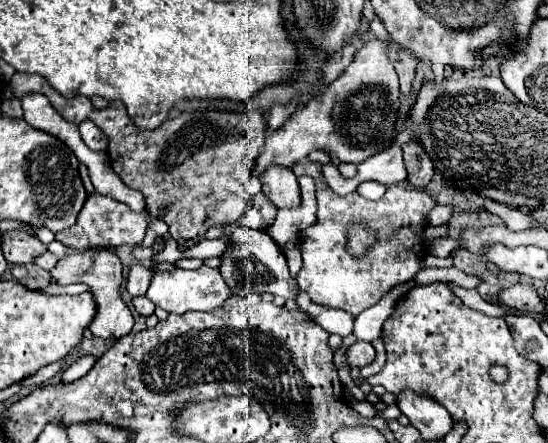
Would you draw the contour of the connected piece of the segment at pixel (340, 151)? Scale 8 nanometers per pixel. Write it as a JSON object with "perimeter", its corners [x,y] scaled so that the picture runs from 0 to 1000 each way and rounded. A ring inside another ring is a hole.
{"perimeter":[[[677,88],[662,102],[662,111],[644,129],[641,147],[608,183],[597,192],[597,201],[571,219],[549,251],[538,251],[516,287],[505,296],[495,296],[484,314],[484,332],[465,368],[465,391],[476,391],[495,368],[509,372],[535,372],[557,350],[564,350],[575,336],[597,341],[604,354],[615,354],[626,368],[662,368],[666,359],[692,345],[699,332],[710,332],[717,314],[724,309],[724,269],[728,269],[728,237],[732,237],[732,210],[728,210],[728,174],[717,156],[717,147],[706,133],[706,111],[692,88]]]}

